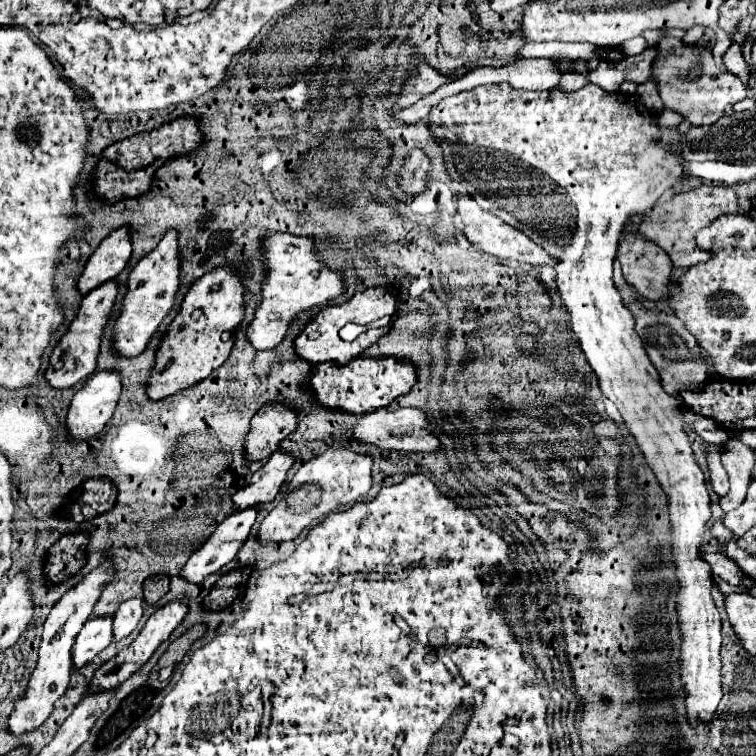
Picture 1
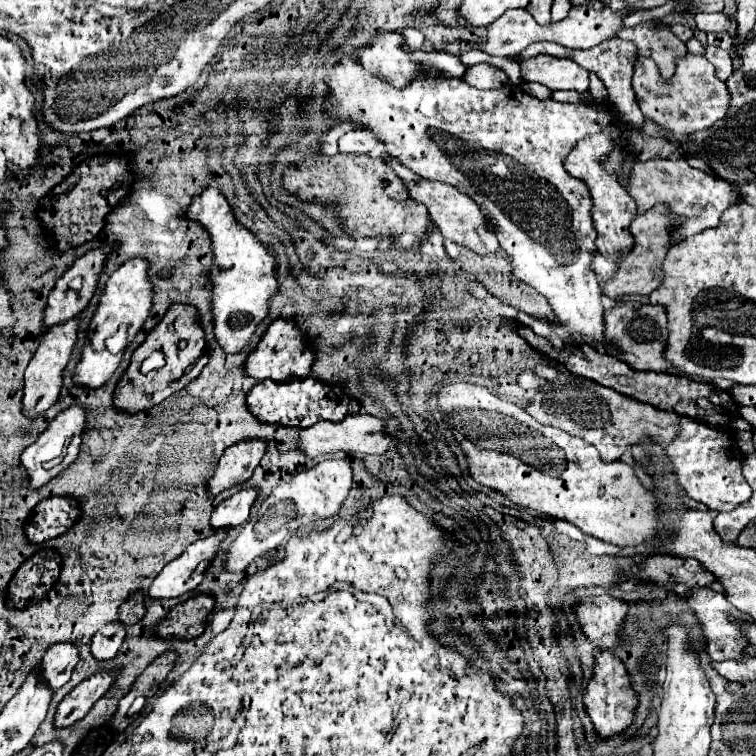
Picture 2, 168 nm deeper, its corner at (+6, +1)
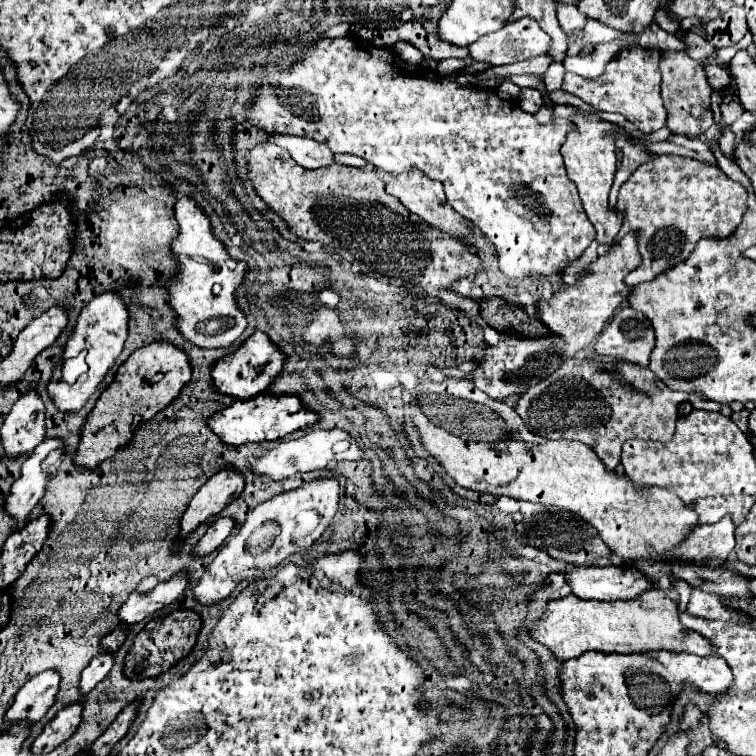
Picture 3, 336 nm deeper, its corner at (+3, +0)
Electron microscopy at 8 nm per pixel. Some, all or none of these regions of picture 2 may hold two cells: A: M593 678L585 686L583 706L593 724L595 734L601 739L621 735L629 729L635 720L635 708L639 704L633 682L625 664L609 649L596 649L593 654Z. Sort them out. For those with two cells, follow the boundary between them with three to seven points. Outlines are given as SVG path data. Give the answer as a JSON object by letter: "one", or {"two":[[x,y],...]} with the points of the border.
{"A":"one"}

